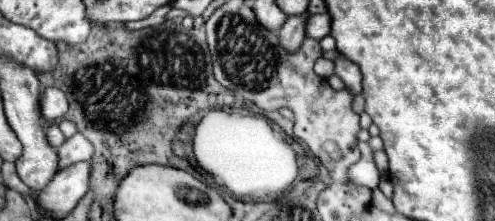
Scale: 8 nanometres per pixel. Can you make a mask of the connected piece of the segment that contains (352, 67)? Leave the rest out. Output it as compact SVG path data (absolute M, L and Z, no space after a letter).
M340 56L340 58L336 60L336 68L334 68L334 72L346 82L346 86L350 88L352 94L362 92L362 86L360 86L360 82L362 82L362 74L360 74L360 68L358 68L354 62L350 62L348 58Z

